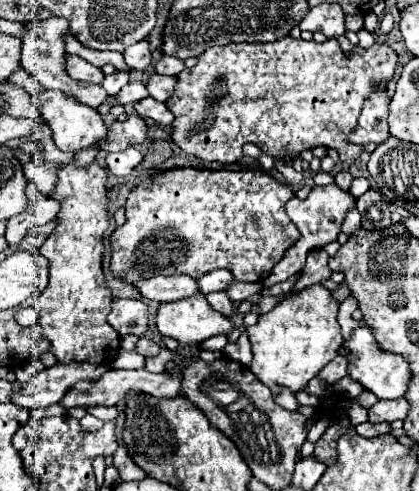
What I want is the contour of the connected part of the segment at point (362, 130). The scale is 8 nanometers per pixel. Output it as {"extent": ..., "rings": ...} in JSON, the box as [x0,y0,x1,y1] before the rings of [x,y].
{"extent":[347,86,389,144],"rings":[[[375,86],[375,94],[371,94],[361,110],[359,116],[359,124],[357,128],[347,136],[347,142],[353,144],[369,144],[369,142],[385,142],[389,138],[389,130],[387,130],[387,114],[389,114],[389,94]]]}

